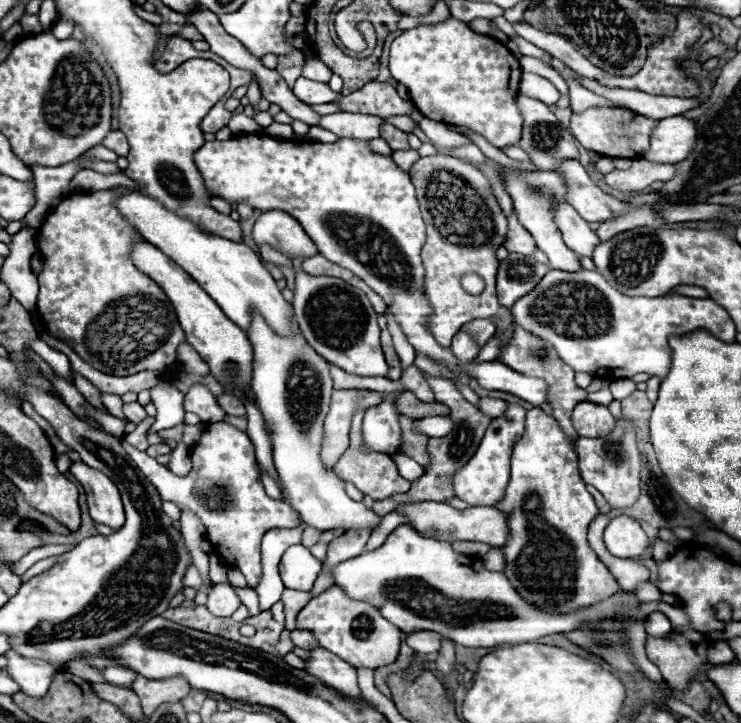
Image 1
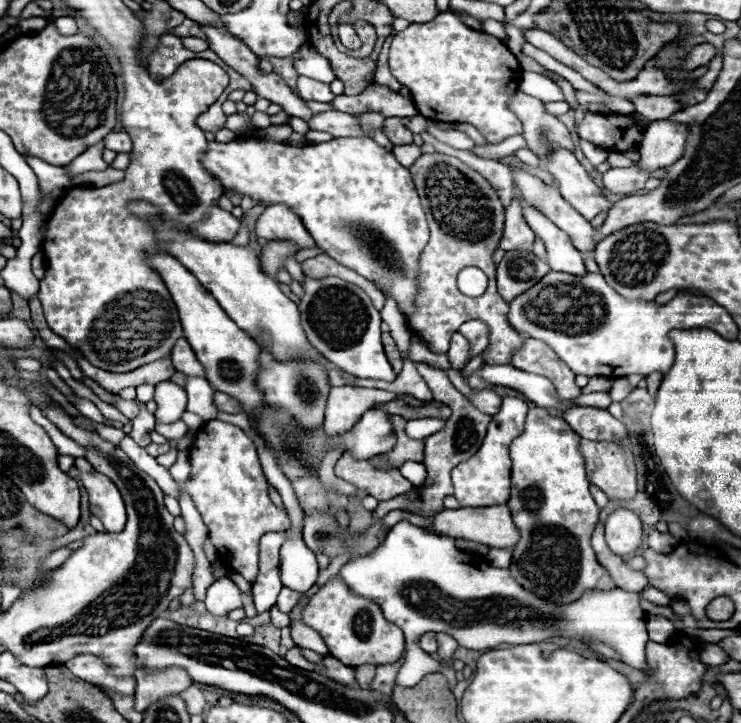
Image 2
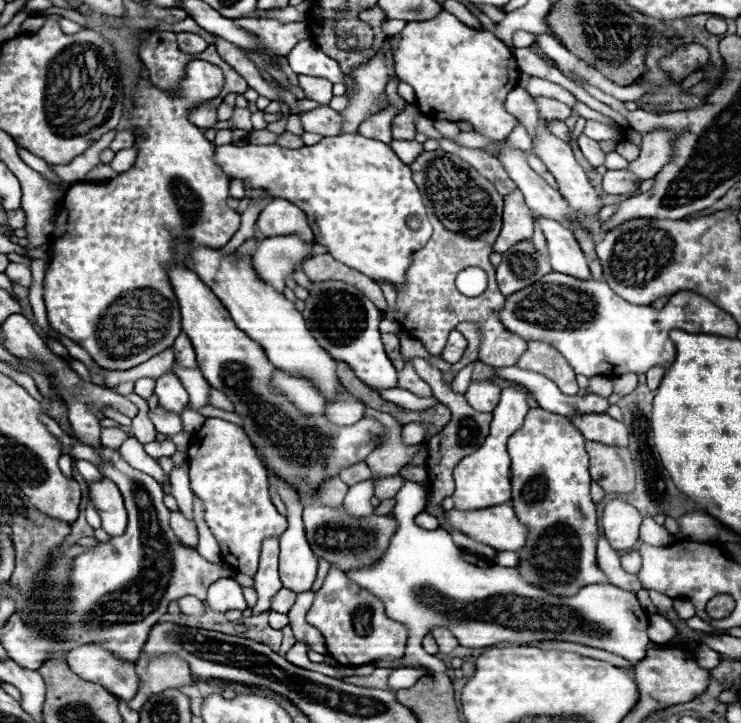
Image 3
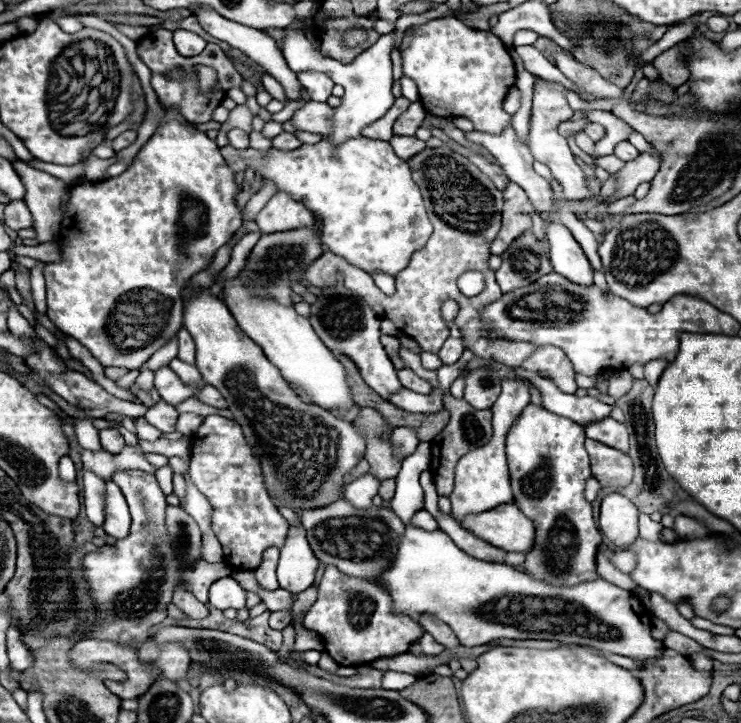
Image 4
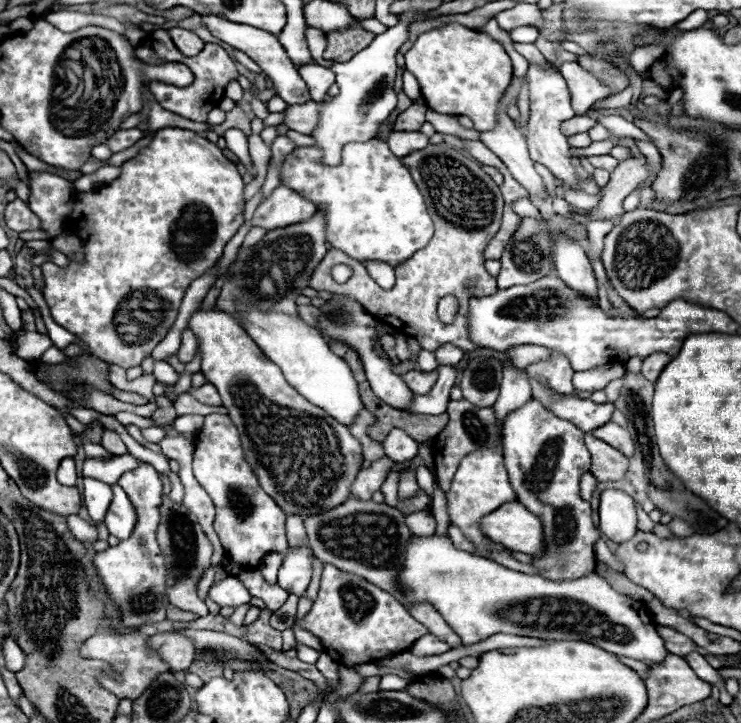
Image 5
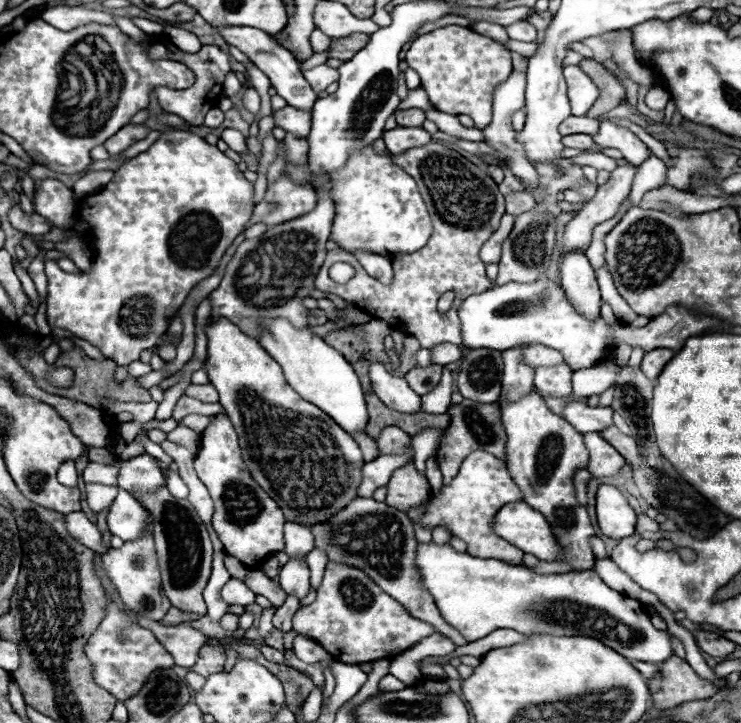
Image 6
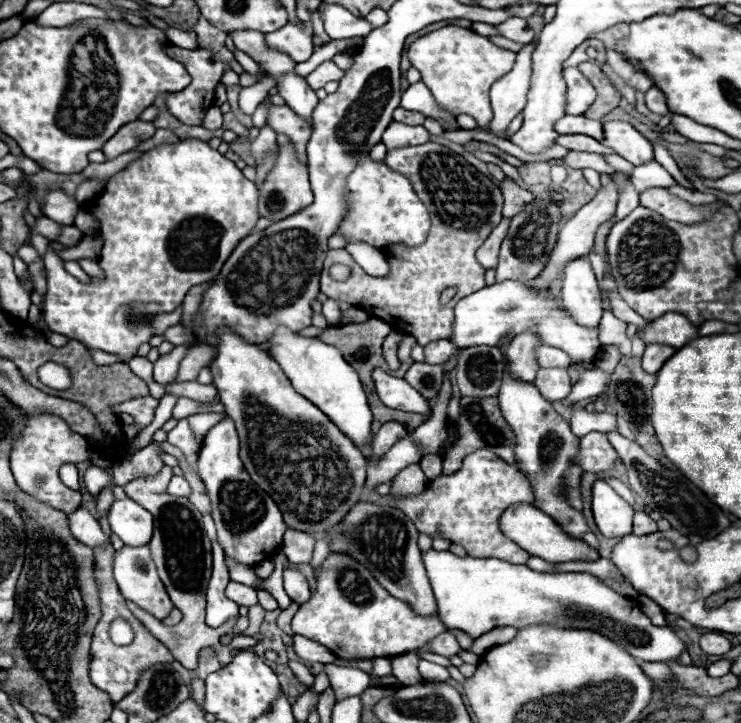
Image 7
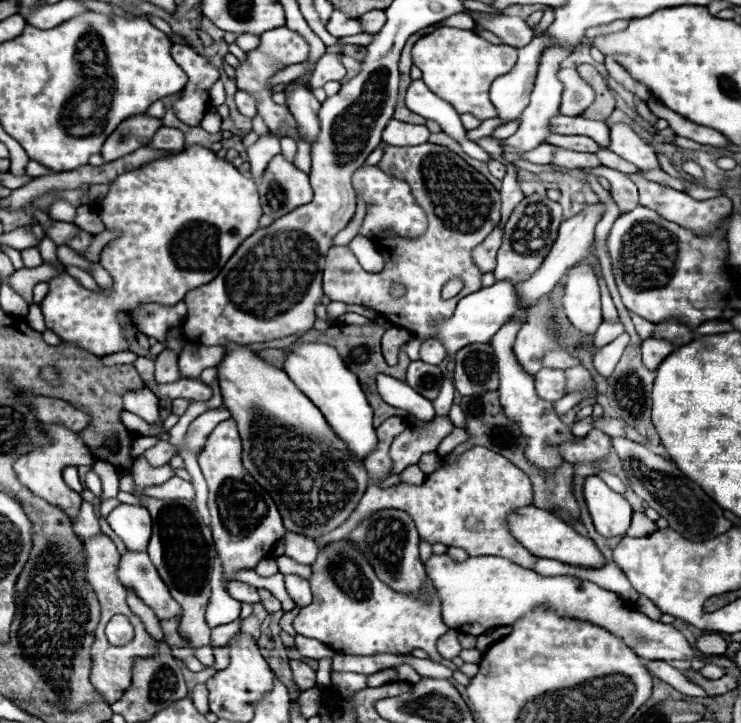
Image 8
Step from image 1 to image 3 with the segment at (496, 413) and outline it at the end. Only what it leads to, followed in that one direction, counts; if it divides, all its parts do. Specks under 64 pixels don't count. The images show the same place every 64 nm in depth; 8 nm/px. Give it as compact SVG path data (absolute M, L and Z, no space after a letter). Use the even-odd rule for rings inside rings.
M486 378L484 382L472 382L464 396L468 404L478 412L494 412L500 400L500 388L494 384L492 378Z

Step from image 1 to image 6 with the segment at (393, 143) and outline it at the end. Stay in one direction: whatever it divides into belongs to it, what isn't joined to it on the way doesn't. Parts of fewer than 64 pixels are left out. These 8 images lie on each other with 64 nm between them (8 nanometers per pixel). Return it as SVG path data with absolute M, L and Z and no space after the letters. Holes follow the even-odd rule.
M418 108L396 112L396 122L398 122L398 126L406 126L406 128L422 126L425 119L425 112Z

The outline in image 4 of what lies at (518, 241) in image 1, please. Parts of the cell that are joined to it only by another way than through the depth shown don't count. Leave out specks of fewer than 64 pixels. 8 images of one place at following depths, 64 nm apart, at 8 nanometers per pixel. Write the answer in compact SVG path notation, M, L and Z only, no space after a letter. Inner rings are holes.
M508 184L508 190L504 192L504 212L502 212L502 230L498 238L490 246L490 254L500 256L518 236L528 232L532 228L530 212L534 212L532 204L528 204L528 196L524 196L524 190L516 190L516 184Z

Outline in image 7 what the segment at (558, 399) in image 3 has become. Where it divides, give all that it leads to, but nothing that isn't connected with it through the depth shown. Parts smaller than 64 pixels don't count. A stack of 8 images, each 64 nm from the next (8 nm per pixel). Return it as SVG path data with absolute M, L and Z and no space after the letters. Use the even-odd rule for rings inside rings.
M572 406L572 418L570 418L572 432L576 436L586 436L588 432L612 432L616 430L616 418L608 412L586 412L586 408Z

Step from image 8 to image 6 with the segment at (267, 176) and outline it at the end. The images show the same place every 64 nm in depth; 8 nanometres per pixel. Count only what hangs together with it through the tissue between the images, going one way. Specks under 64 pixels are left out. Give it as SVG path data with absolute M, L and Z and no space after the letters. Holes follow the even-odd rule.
M286 134L284 144L288 148L288 156L286 162L288 164L306 164L306 154L308 154L308 140L306 138L298 138L294 134ZM282 172L282 176L272 186L268 186L264 200L256 204L250 224L284 224L284 220L300 218L312 212L312 208L316 208L314 190L308 186L292 184L292 180Z

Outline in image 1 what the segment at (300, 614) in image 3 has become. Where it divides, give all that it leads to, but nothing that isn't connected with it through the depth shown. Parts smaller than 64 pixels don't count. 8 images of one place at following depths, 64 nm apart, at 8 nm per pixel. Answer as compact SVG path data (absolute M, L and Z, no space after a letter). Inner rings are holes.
M292 630L292 642L296 644L296 647L305 650L314 650L314 648L318 648L314 636L312 636L308 630Z

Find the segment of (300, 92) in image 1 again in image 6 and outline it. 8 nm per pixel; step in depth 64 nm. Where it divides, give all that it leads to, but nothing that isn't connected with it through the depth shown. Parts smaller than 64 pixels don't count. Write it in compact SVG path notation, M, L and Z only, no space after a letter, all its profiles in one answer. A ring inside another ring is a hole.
M320 64L316 68L310 68L310 70L304 70L302 72L304 78L310 82L312 90L318 94L318 92L324 92L332 82L338 80L338 70L336 68L330 68L326 64Z

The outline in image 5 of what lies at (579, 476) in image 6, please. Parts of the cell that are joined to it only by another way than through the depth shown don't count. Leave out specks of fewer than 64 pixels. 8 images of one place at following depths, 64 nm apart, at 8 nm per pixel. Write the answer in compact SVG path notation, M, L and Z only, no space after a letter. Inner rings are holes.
M590 472L582 476L582 480L580 480L580 494L582 494L584 500L590 500L590 498L592 498L592 492L594 492L596 484L598 484L598 482L596 482L596 478L594 478Z

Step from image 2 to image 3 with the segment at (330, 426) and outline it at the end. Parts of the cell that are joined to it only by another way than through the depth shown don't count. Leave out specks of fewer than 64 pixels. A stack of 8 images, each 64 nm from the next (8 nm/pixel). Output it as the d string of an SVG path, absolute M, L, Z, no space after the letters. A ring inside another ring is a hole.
M340 388L338 394L326 404L326 418L338 426L356 424L366 412L366 404L354 398L348 390ZM392 388L392 390L374 390L378 396L382 396L388 402L394 402L402 408L412 408L412 410L420 410L420 408L432 408L434 404L438 404L436 398L420 398L408 390L400 390L400 388Z

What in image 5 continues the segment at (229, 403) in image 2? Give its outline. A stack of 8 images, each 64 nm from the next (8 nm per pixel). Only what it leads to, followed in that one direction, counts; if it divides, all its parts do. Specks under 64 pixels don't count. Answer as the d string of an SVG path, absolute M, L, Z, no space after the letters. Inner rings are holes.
M204 384L202 388L196 388L190 392L194 398L198 398L200 402L204 404L210 404L210 406L222 406L222 398L220 394L216 392L216 388L212 384Z

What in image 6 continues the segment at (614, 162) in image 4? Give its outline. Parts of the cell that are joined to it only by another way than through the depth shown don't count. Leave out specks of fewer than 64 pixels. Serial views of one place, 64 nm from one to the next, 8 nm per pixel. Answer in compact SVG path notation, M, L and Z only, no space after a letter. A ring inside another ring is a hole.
M580 154L580 156L574 156L572 160L576 164L580 164L580 166L592 166L596 170L608 170L608 172L612 172L612 168L616 168L616 160L608 158L604 154Z

